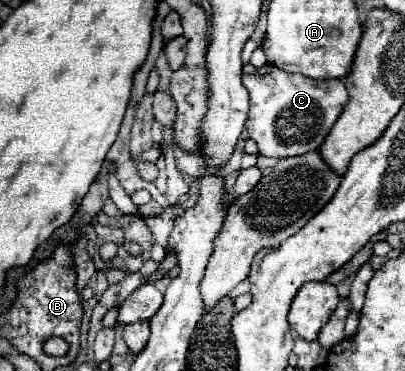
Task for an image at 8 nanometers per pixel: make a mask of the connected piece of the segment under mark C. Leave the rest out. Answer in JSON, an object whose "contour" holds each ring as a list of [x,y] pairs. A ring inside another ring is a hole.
{"contour":[[[245,64],[243,86],[249,92],[247,134],[257,142],[261,156],[275,158],[301,156],[317,150],[349,100],[341,80],[313,80],[301,74],[289,74],[271,64],[261,68]]]}

